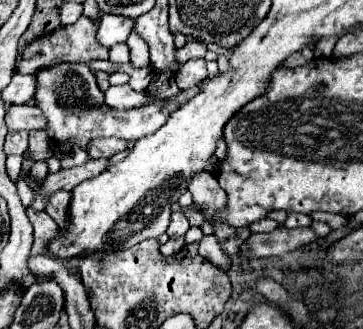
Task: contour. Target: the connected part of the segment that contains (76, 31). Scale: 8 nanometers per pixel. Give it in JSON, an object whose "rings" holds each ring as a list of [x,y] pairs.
{"rings":[[[81,16],[75,24],[61,26],[57,32],[53,32],[53,36],[41,36],[41,40],[33,40],[33,44],[29,44],[29,48],[23,48],[21,64],[19,64],[17,72],[35,74],[41,68],[61,64],[61,62],[83,62],[83,64],[87,64],[93,58],[107,58],[109,50],[95,40],[95,34],[97,34],[97,20],[93,20],[89,16]]]}

